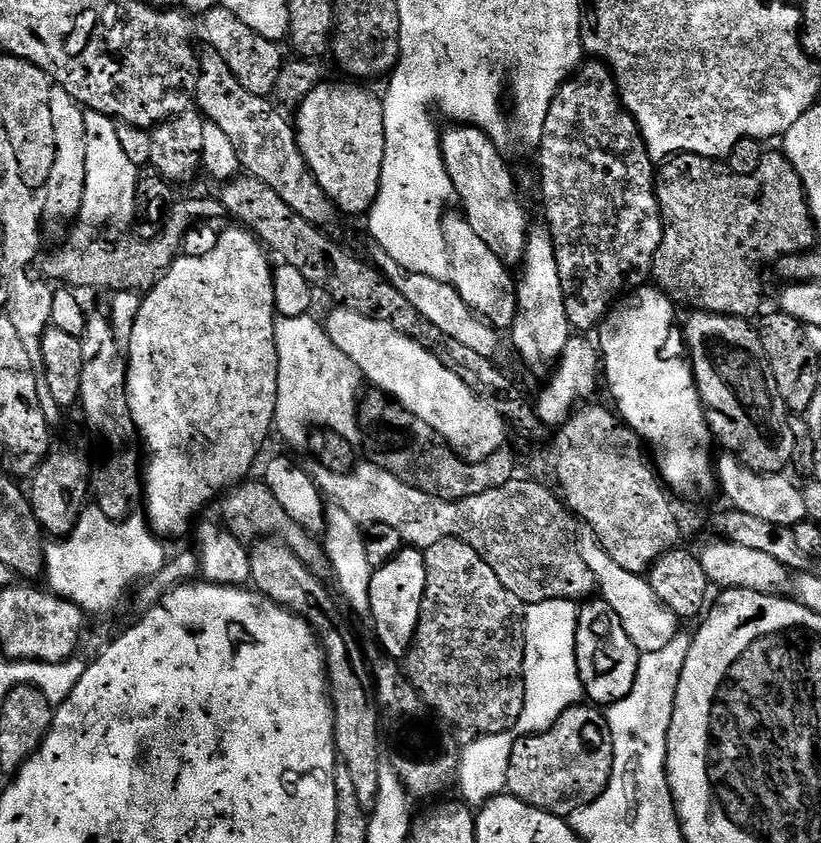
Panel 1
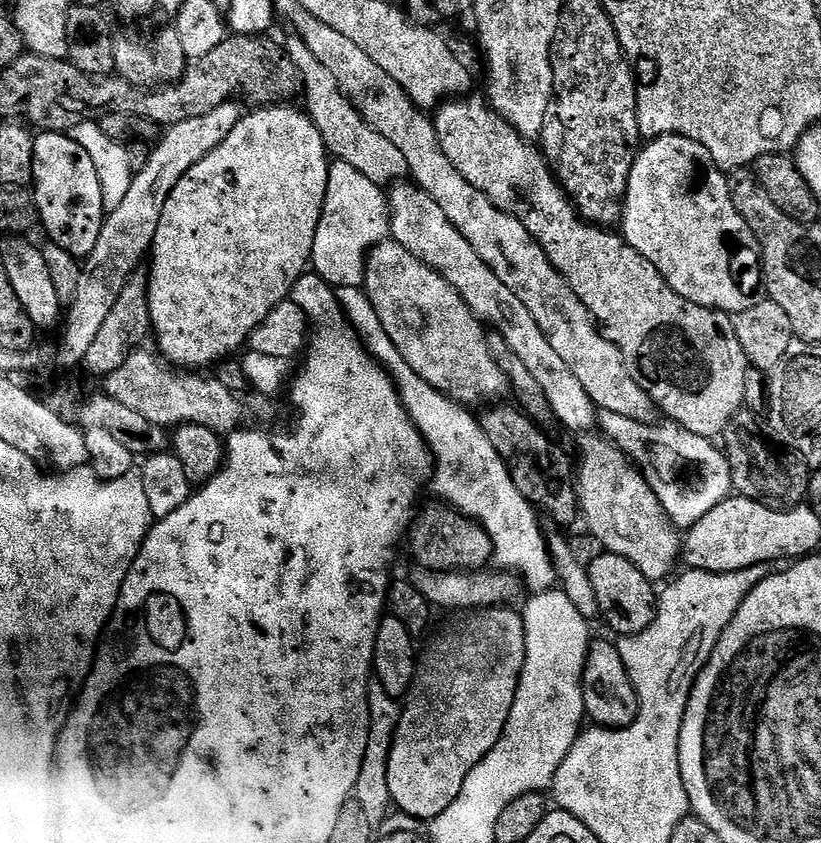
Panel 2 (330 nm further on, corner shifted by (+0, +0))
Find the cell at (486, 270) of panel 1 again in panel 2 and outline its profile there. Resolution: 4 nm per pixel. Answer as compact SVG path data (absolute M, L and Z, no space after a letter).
M290 36L288 44L286 43L286 51L294 66L300 71L302 97L304 96L305 100L303 103L308 115L318 126L329 153L335 159L345 160L347 164L366 174L366 178L377 182L396 182L407 177L408 163L406 158L402 158L402 150L398 150L398 146L394 146L390 138L386 138L364 120L363 113L356 108L351 97L338 84L338 78L334 78L334 74L330 74L330 70L322 66L322 62L314 56L310 46L306 46L306 42L300 36Z

